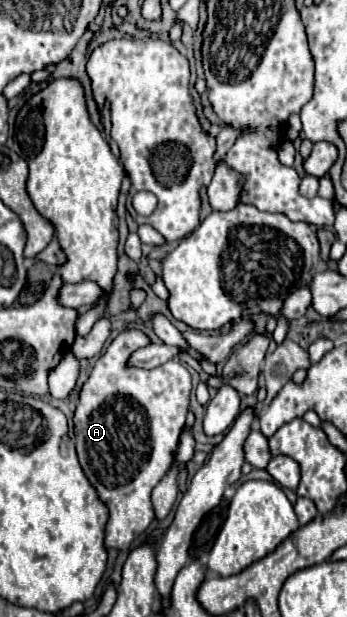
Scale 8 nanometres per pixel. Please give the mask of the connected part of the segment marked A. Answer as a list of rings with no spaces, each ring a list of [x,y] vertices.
[[[140,330],[120,332],[94,364],[86,384],[82,386],[80,402],[74,414],[74,432],[76,432],[74,442],[76,442],[80,466],[88,482],[94,486],[98,498],[110,510],[110,518],[106,522],[104,546],[116,548],[116,550],[130,550],[132,542],[140,534],[144,534],[154,520],[150,494],[152,494],[152,488],[164,478],[164,474],[174,464],[178,438],[186,422],[190,390],[192,390],[190,372],[180,362],[166,362],[152,370],[126,368],[128,356],[146,344],[148,344],[148,336]]]

